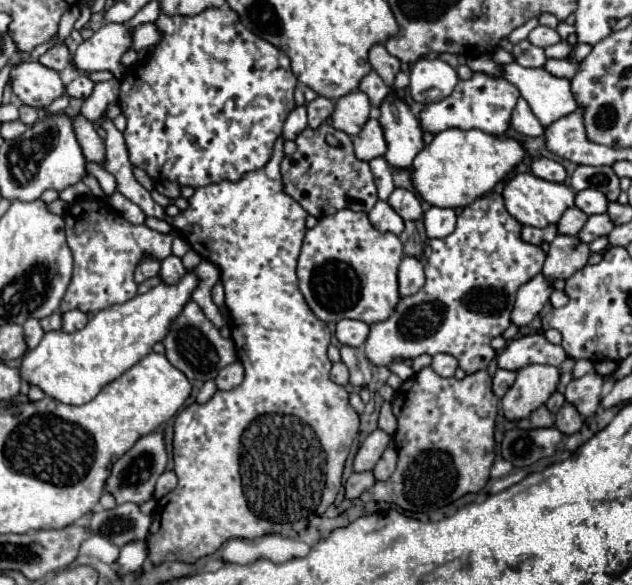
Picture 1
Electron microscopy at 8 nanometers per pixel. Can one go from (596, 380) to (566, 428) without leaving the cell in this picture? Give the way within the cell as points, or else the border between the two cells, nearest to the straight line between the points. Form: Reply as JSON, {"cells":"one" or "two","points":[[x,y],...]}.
{"cells":"two","points":[[566,400],[573,403],[574,406],[577,406],[579,413],[586,420]]}

